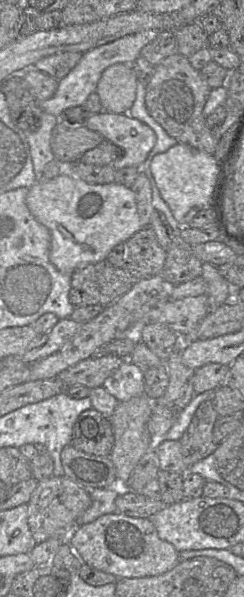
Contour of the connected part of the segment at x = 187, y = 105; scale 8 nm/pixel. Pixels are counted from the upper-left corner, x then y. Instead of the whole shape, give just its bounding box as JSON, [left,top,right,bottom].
[145,53,219,155]

